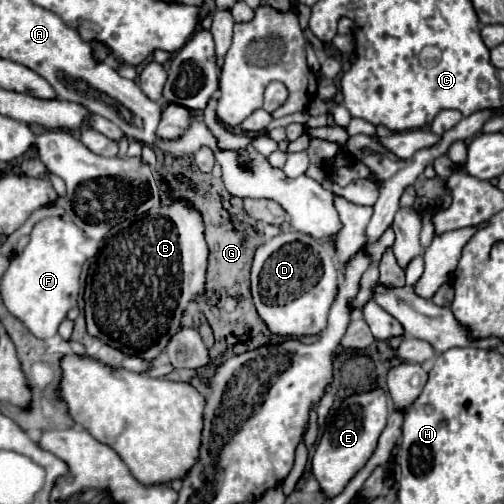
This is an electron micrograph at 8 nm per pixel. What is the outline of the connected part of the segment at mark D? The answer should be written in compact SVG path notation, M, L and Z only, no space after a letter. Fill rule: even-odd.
M284 232L256 250L252 296L260 318L278 336L314 336L326 330L328 312L338 294L338 270L330 248L304 232Z

